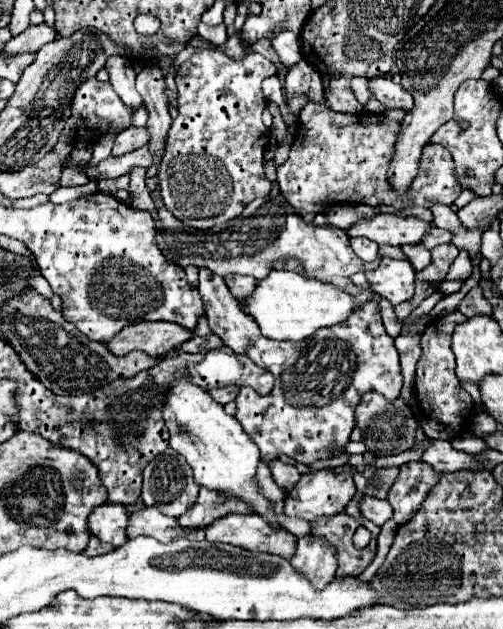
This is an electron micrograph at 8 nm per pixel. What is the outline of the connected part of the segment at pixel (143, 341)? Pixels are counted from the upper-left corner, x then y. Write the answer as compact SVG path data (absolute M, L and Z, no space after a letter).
M140 321L136 325L128 325L126 329L120 329L110 341L104 345L114 355L126 355L134 349L140 349L152 357L162 357L168 351L176 349L184 341L188 341L194 333L188 329L168 323L168 321Z

